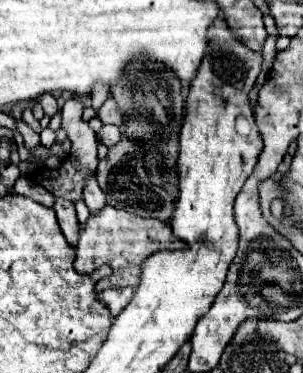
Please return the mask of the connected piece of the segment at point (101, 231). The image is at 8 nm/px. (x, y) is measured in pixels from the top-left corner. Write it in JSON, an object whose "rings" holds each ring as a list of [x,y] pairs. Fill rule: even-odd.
{"rings":[[[103,206],[99,212],[91,214],[87,218],[85,224],[81,224],[79,228],[79,242],[75,246],[77,258],[75,258],[75,270],[81,274],[91,274],[95,268],[109,264],[111,268],[117,268],[117,264],[121,264],[121,272],[117,272],[117,276],[125,276],[125,280],[121,280],[121,284],[125,284],[127,288],[119,288],[119,290],[105,290],[101,294],[97,294],[97,298],[109,308],[111,316],[117,316],[131,300],[133,296],[133,288],[139,284],[139,268],[141,262],[157,252],[157,250],[175,250],[175,248],[185,248],[185,242],[181,242],[169,228],[169,224],[155,220],[155,218],[141,218],[135,216],[131,212],[113,208],[113,206]]]}

